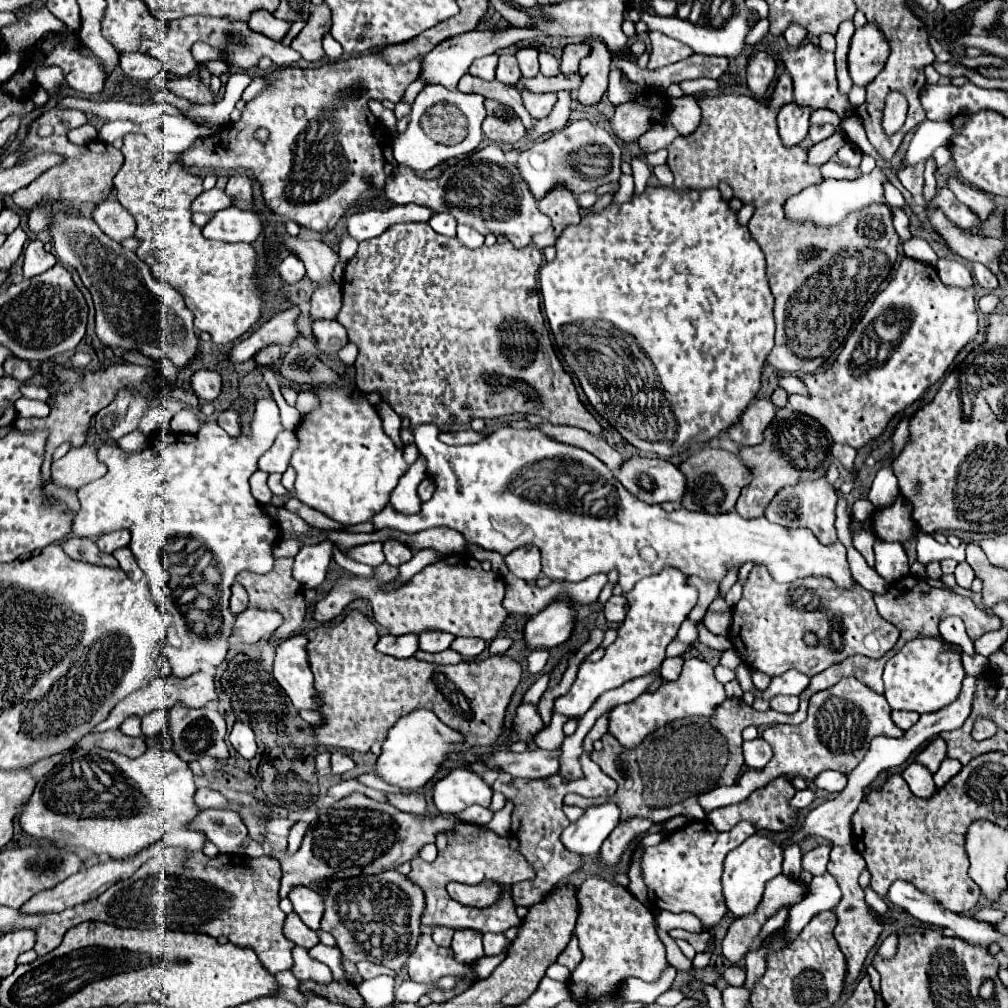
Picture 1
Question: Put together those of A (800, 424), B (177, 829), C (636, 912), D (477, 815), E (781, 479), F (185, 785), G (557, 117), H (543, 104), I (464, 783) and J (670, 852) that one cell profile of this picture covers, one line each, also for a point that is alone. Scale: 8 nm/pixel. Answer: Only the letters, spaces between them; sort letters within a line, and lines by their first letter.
A E
B F
C
D
G
H
I
J

